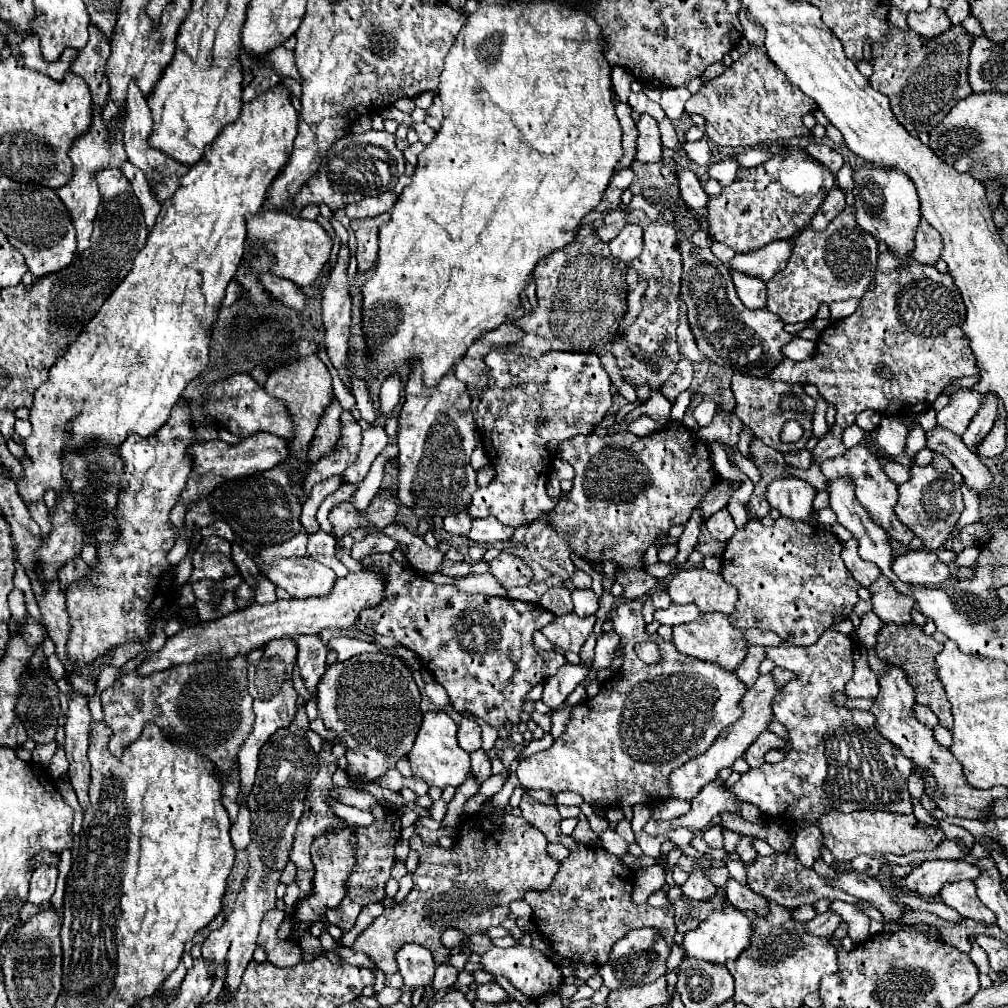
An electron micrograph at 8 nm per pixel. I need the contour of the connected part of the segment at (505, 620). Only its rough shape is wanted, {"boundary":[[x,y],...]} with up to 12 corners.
{"boundary":[[391,554],[365,628],[417,652],[457,712],[517,726],[565,658],[555,616],[467,594]]}

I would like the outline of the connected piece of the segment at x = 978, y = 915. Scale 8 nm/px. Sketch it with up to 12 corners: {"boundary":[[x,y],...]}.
{"boundary":[[973,880],[949,882],[941,902],[963,918],[995,922]]}

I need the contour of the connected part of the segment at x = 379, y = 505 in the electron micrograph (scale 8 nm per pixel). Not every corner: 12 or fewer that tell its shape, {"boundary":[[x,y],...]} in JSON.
{"boundary":[[385,492],[375,496],[363,514],[373,526],[385,528],[397,514],[395,500]]}

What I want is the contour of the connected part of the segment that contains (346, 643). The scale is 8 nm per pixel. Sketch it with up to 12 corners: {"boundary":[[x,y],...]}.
{"boundary":[[331,638],[327,648],[345,662],[363,652],[381,652],[379,644],[359,638]]}

